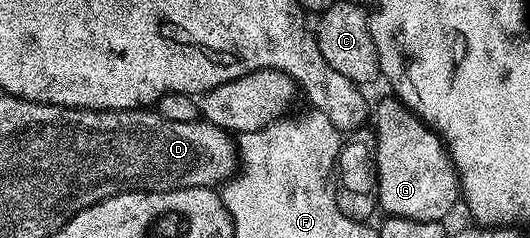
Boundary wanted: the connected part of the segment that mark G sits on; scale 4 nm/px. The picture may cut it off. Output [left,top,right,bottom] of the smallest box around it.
[374,95,461,221]

